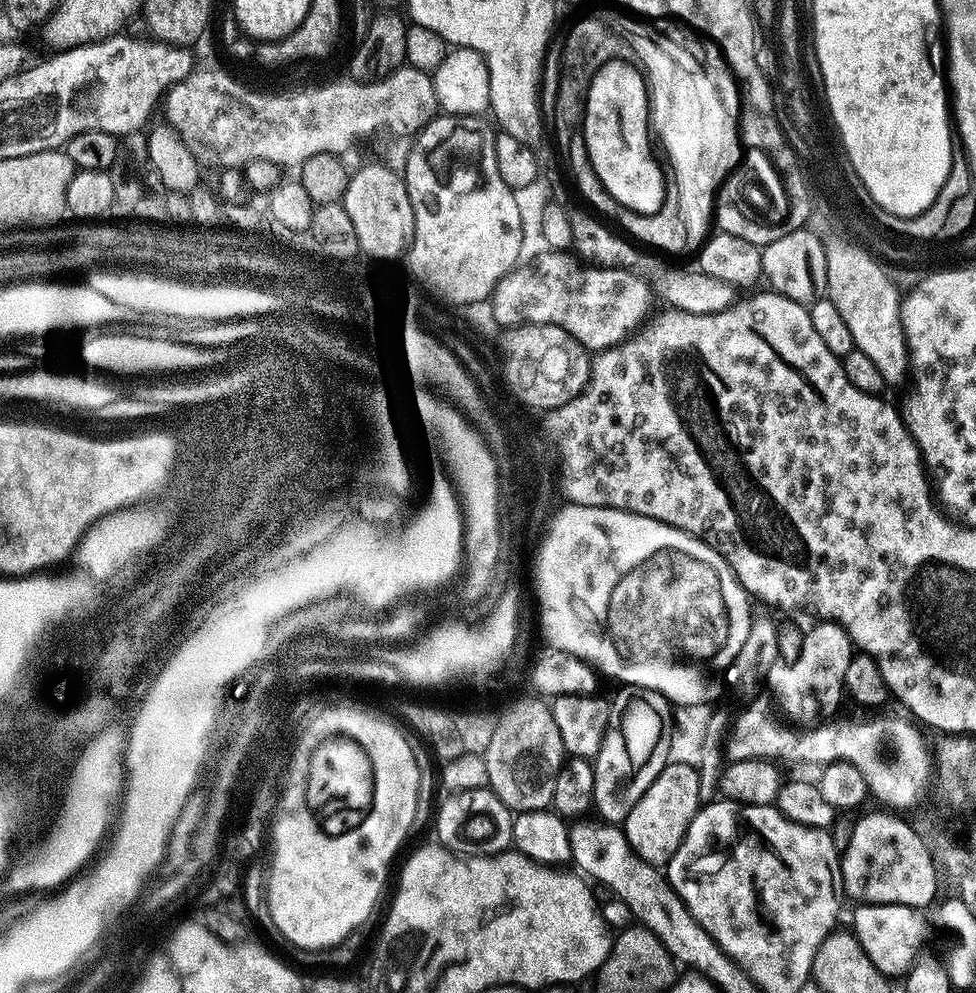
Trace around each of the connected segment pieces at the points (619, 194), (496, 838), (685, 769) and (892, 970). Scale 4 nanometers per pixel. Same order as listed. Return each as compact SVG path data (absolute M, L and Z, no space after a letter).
M627 59L606 62L598 74L594 74L588 91L582 125L584 145L594 172L609 194L638 215L655 217L666 204L664 172L652 157L648 134L650 136L650 89L645 73Z
M485 786L465 792L453 792L445 797L436 812L437 837L435 836L443 847L465 856L493 856L509 851L514 813L491 788Z
M667 764L667 766L654 778L654 782L638 798L638 802L630 810L630 814L623 822L624 837L628 845L638 854L638 858L647 864L657 866L667 865L668 860L678 850L688 833L690 822L702 807L702 789L699 786L697 769L684 764Z
M861 903L855 908L852 932L866 951L867 957L884 976L903 977L916 962L922 950L920 945L928 936L930 924L927 917L919 909L906 905Z

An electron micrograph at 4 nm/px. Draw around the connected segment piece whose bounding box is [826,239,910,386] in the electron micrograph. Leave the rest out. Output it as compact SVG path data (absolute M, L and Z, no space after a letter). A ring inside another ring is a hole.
M828 240L826 244L826 278L828 279L827 299L838 306L838 314L850 329L852 347L866 354L882 374L885 385L900 383L909 373L908 344L904 341L904 327L900 321L901 293L896 293L896 284L888 277L868 248L859 243L847 244L844 240Z

